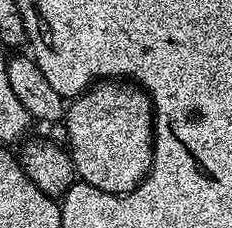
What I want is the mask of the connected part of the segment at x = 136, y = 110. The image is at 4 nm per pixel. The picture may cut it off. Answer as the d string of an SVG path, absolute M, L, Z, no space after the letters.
M98 82L81 96L69 101L64 112L66 136L70 139L68 153L73 160L77 179L95 193L121 196L139 188L154 161L154 102L147 92L130 82Z

